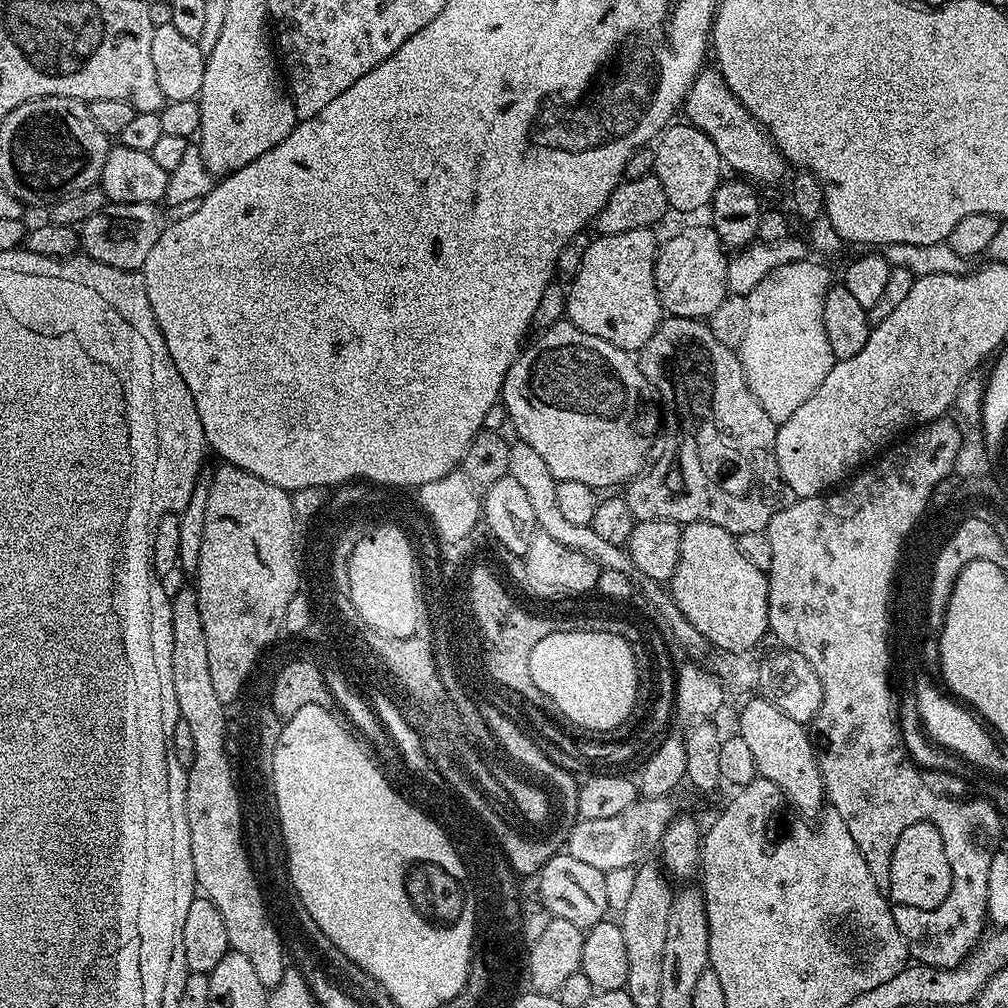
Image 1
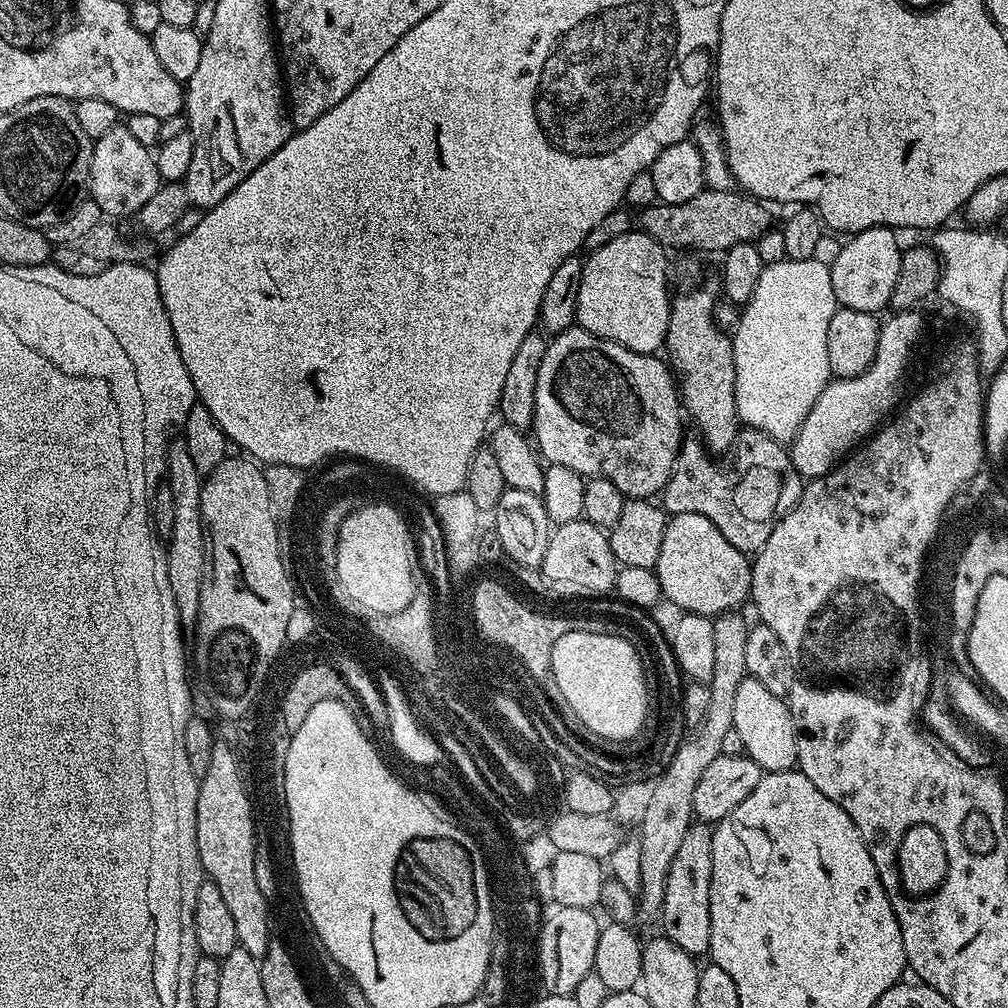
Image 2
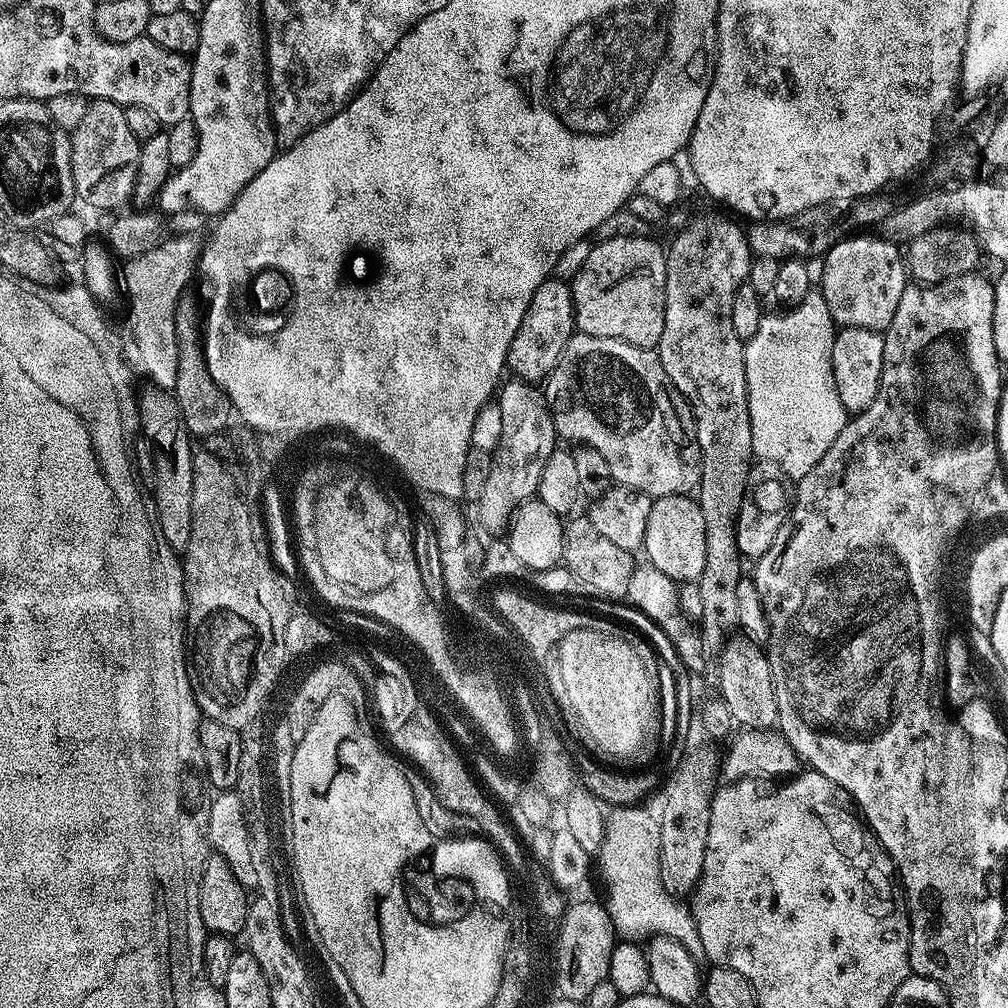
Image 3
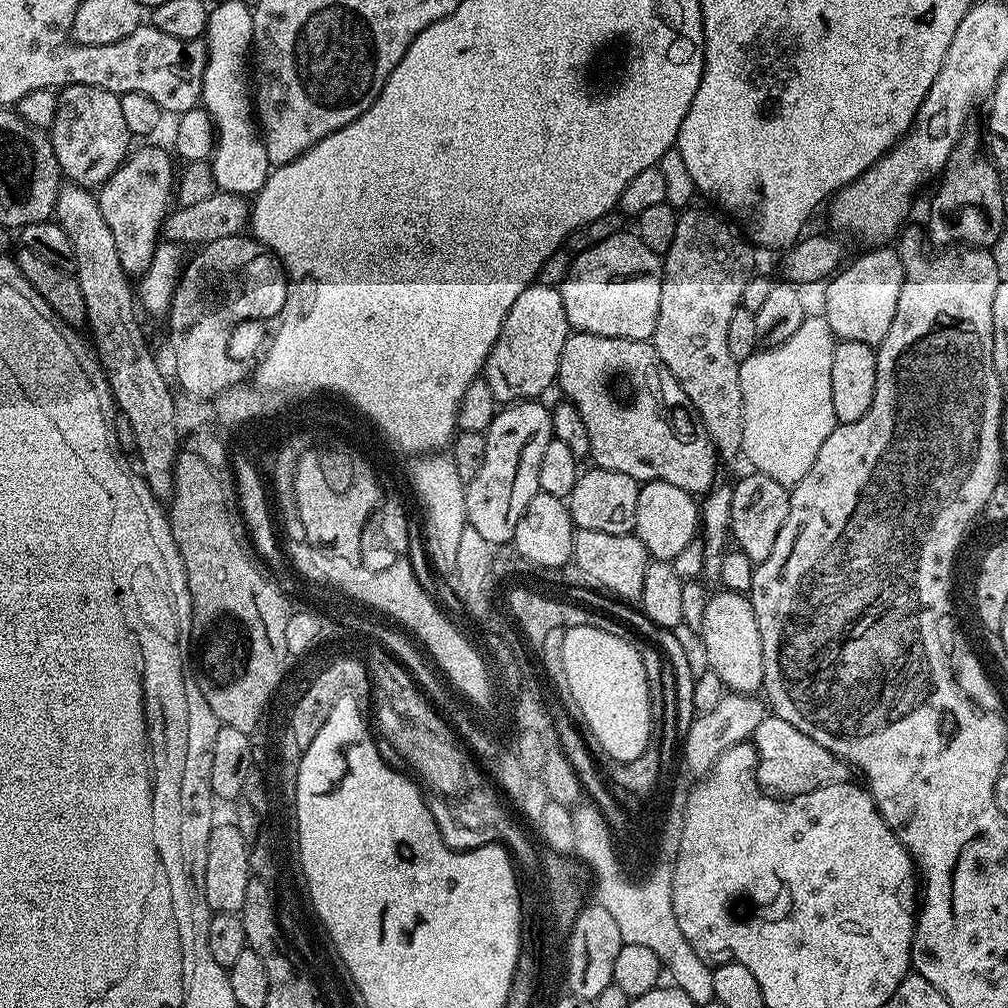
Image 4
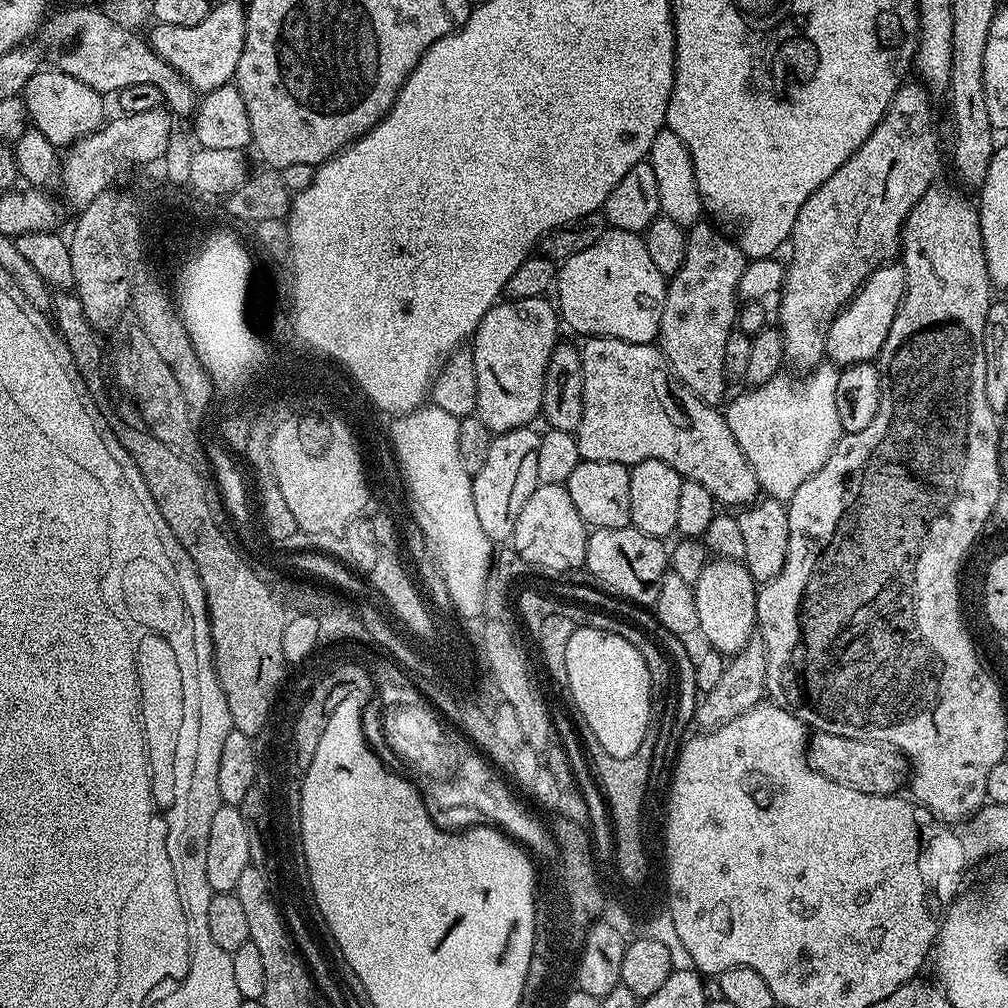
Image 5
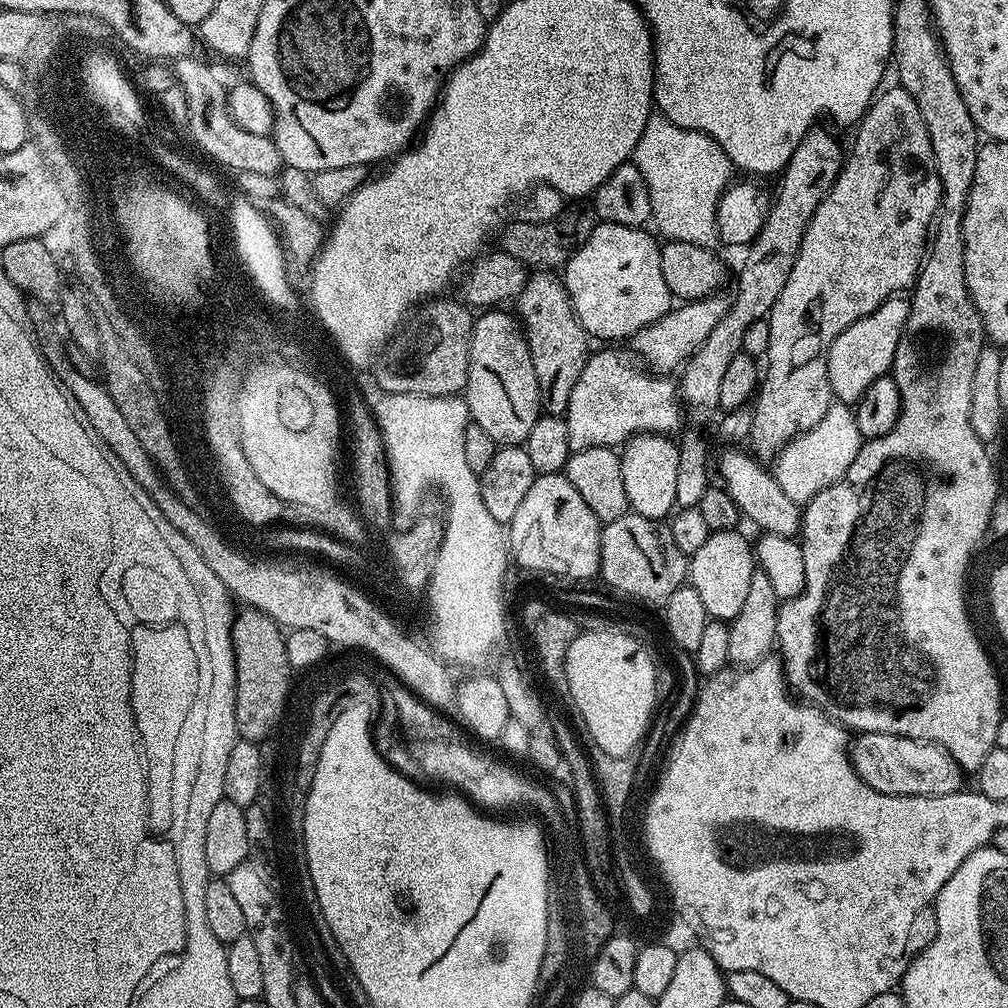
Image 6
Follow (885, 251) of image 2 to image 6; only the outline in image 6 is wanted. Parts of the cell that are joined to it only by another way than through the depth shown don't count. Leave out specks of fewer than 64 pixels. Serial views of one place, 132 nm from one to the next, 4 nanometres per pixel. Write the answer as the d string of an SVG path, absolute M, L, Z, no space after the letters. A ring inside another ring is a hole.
M903 295L892 296L878 310L866 314L866 318L858 318L828 347L828 381L832 387L832 395L841 404L855 405L862 394L880 376L889 375L894 362L894 350L898 350L898 342L902 338L902 330L906 326L906 318L910 314L910 303Z

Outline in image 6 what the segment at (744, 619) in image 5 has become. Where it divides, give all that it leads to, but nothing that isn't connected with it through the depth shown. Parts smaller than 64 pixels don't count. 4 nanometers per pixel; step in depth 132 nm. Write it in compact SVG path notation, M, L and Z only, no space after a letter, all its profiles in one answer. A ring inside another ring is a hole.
M740 530L731 532L709 532L702 547L694 550L688 565L690 587L698 590L698 598L702 598L702 606L706 606L709 617L714 620L731 622L742 610L750 578L758 571L753 545L748 544Z

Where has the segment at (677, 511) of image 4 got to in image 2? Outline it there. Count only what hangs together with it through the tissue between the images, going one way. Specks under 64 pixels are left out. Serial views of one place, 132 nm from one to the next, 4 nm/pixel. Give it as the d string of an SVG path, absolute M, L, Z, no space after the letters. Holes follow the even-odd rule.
M689 510L669 519L654 571L663 599L680 608L681 613L715 618L721 612L739 609L739 604L747 601L752 591L749 557L730 546L718 526L700 510Z

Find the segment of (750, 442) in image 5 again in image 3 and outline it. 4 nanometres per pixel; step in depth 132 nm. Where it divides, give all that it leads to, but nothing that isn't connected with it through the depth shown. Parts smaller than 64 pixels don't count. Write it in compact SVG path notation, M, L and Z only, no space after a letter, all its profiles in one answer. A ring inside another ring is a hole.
M812 290L803 300L793 303L789 308L789 312L780 312L777 316L765 314L760 319L758 330L745 343L744 361L753 453L759 459L761 456L777 464L789 481L799 482L803 476L810 474L810 470L814 470L814 466L818 466L818 462L822 462L822 454L834 446L834 438L842 434L850 413L842 406L842 398L838 398L838 386L834 386L832 347L838 328L823 295Z

